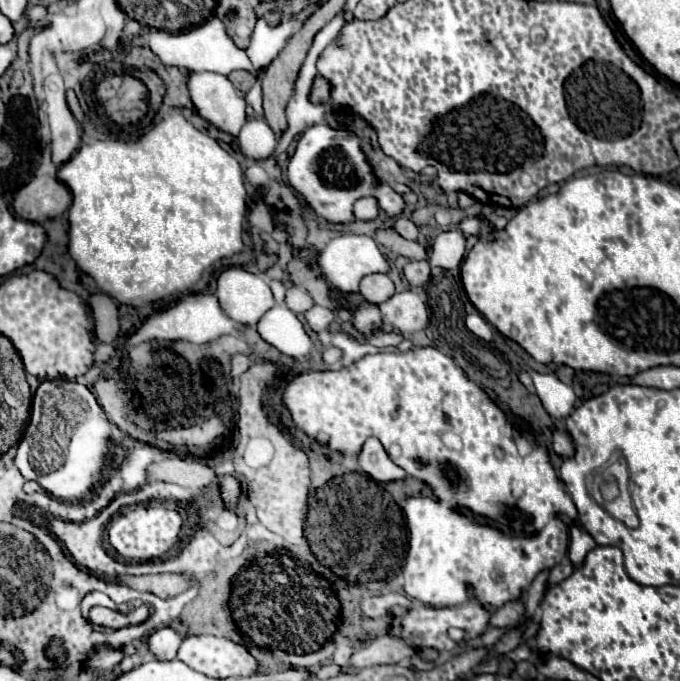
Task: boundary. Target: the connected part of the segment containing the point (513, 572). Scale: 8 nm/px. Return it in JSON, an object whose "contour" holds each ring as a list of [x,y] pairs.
{"contour":[[[411,496],[403,504],[403,514],[409,528],[409,546],[407,546],[407,558],[401,568],[405,584],[403,590],[407,596],[427,604],[427,606],[457,606],[465,604],[471,596],[467,590],[467,584],[473,586],[473,596],[485,604],[485,606],[503,606],[509,600],[517,600],[521,590],[527,590],[527,586],[533,582],[537,572],[545,568],[553,568],[561,558],[567,554],[569,546],[569,534],[567,526],[553,516],[547,526],[535,534],[529,536],[509,536],[503,534],[499,528],[489,524],[479,524],[473,516],[467,516],[459,512],[449,502],[429,498],[429,496]]]}

